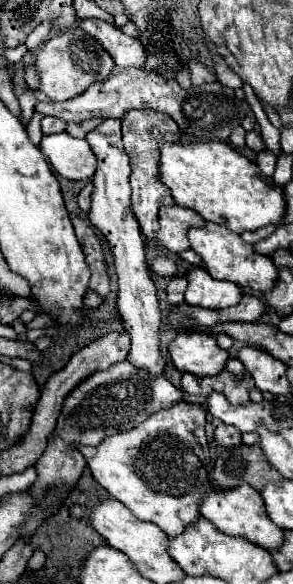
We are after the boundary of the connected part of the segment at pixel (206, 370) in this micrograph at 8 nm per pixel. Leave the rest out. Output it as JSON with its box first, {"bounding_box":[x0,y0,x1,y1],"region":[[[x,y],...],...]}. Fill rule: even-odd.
{"bounding_box":[169,332,229,376],"region":[[[181,332],[169,344],[169,356],[179,372],[195,376],[215,376],[229,360],[229,354],[217,346],[217,340],[211,334],[201,332]]]}

